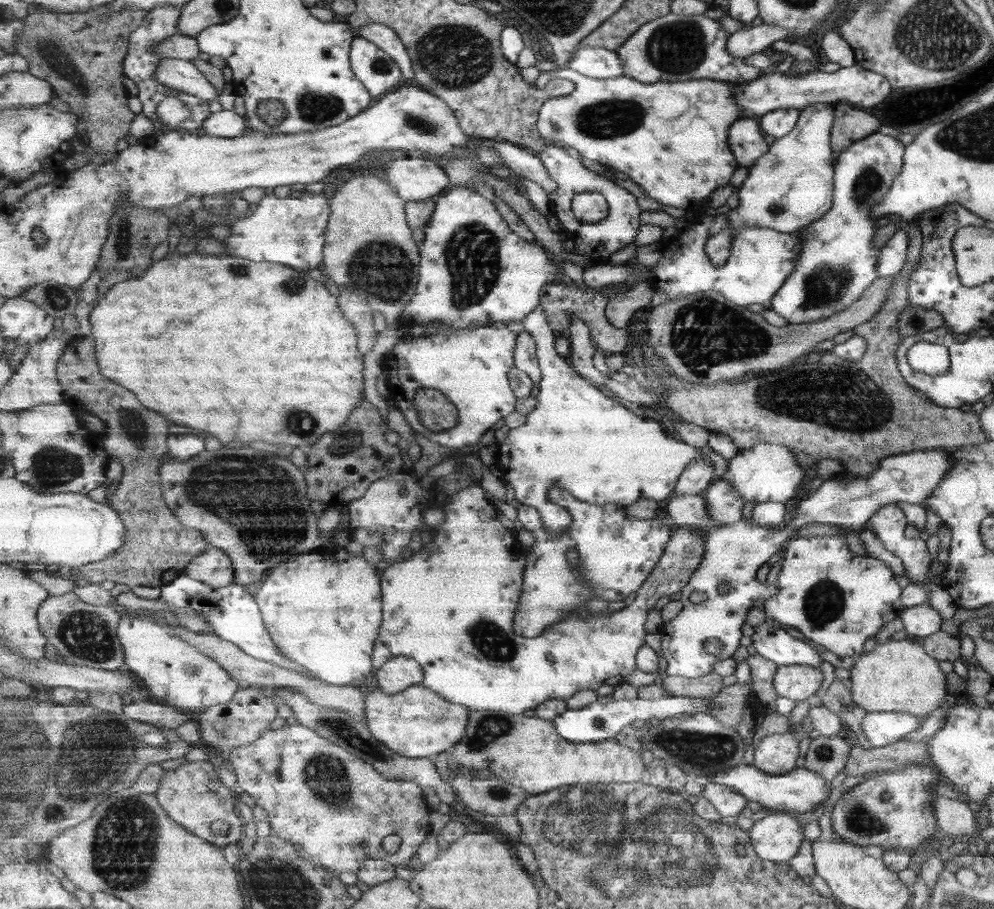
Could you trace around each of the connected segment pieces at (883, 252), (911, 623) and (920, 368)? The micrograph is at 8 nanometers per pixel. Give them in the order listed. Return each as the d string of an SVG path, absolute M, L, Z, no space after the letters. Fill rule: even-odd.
M904 230L897 232L879 252L876 273L879 278L888 279L901 272L908 252L907 235Z
M921 604L912 608L905 608L900 618L904 624L904 629L913 636L923 638L940 631L943 618L927 604Z
M916 342L906 351L908 364L922 374L940 376L948 373L951 360L948 347L930 342Z

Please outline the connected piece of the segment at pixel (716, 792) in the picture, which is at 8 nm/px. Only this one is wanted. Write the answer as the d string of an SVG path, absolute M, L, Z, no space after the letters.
M704 782L704 790L701 793L720 817L738 817L744 810L747 798L738 794L732 788L712 782Z

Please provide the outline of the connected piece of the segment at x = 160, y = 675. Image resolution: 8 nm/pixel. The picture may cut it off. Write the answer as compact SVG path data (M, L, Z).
M123 616L118 635L124 643L126 657L126 664L118 668L118 672L133 673L154 701L178 708L212 708L229 704L241 689L220 662L202 654L184 638L172 634L170 628L160 624L156 617Z

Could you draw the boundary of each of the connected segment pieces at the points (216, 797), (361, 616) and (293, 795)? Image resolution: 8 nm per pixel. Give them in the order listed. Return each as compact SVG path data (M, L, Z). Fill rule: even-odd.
M210 760L186 761L180 767L167 771L162 778L162 788L158 790L157 795L173 820L184 824L190 832L196 832L198 836L212 840L221 848L234 843L240 844L245 837L245 820L236 814L237 795L233 788L224 784ZM218 820L230 824L231 829L228 835L222 837L214 834L212 826Z
M345 547L330 548L330 550L338 550L332 554L301 554L298 560L292 562L284 562L280 568L273 568L269 574L266 582L261 585L260 592L257 591L256 596L260 596L259 604L263 610L264 620L267 621L268 630L272 634L272 638L276 640L276 644L280 646L280 650L294 662L298 662L300 666L304 666L306 671L315 678L324 680L329 684L336 684L337 686L362 684L367 686L368 681L372 679L372 674L376 670L373 662L375 655L376 641L380 638L380 631L384 625L384 608L382 608L382 574L380 570L378 574L377 564L373 564L362 556L353 556Z
M288 725L282 730L268 733L257 743L234 750L229 763L238 774L239 786L256 800L257 804L268 811L271 832L294 844L302 844L312 859L337 874L344 872L359 873L368 859L386 859L397 866L405 866L417 857L422 843L432 834L432 813L424 790L414 780L392 780L384 776L372 764L354 756L320 736L316 729L308 725ZM390 834L403 838L400 849L394 853L384 850L384 840Z

